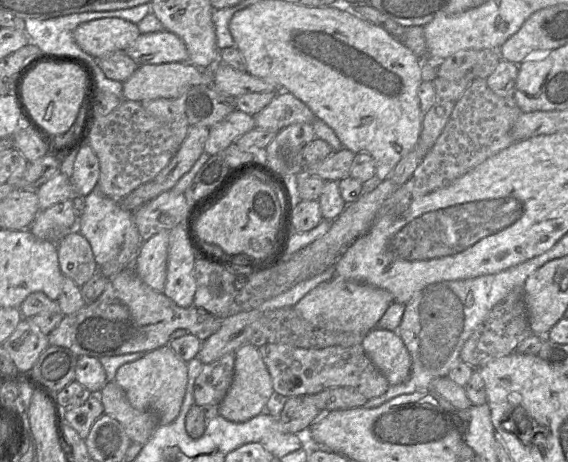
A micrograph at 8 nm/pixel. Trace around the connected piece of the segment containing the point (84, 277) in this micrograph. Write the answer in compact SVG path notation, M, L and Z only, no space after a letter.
M72 231L57 242L58 261L62 274L79 287L98 271L88 240L78 231Z

